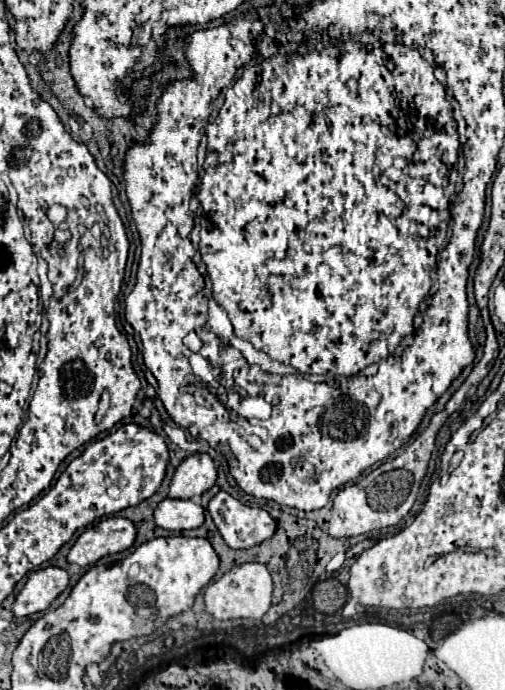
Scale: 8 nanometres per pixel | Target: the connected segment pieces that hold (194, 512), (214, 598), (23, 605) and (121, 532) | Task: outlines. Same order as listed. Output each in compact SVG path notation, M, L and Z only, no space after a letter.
M165 498L155 508L155 524L165 530L193 530L203 524L203 508L195 500Z
M255 562L239 564L239 566L233 566L219 580L207 586L205 608L217 620L229 620L229 618L255 618L257 620L269 610L271 592L273 592L273 580L271 580L269 570L263 564L255 564Z
M47 566L29 574L27 584L19 590L13 602L13 618L23 618L35 612L43 612L49 604L67 588L69 576L63 568Z
M113 516L101 520L99 524L93 524L79 534L67 554L67 562L77 566L89 566L107 554L127 550L133 544L135 534L135 526L127 518Z

